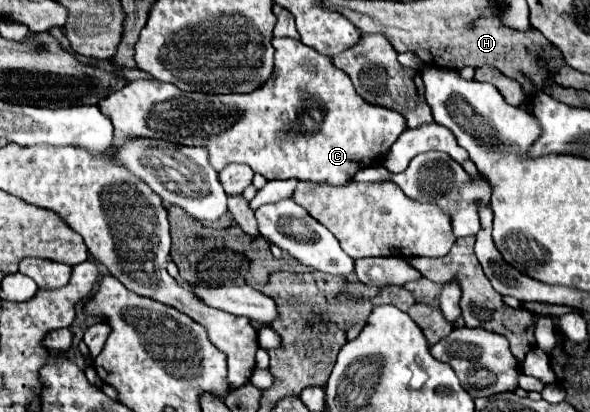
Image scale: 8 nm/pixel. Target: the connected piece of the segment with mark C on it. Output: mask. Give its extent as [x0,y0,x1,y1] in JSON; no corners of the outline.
[99,37,407,185]

